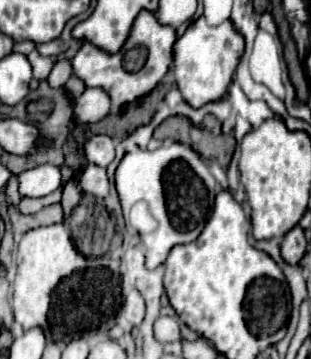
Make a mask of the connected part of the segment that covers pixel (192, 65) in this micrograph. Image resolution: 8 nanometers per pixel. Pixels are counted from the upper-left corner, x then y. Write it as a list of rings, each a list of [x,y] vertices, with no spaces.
[[[204,16],[194,20],[186,28],[186,32],[176,40],[172,50],[172,70],[176,86],[182,92],[182,98],[192,108],[200,108],[208,102],[220,100],[222,94],[226,94],[228,84],[232,82],[232,74],[240,62],[242,50],[244,50],[244,38],[234,30],[230,20],[218,26],[206,24]]]

